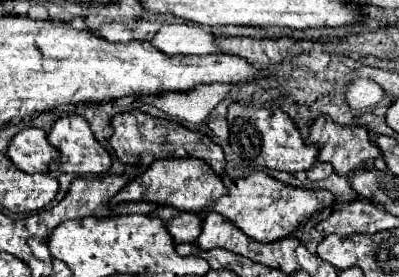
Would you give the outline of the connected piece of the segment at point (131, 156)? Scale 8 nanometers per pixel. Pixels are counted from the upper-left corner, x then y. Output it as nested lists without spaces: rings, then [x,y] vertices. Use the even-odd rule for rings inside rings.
[[[132,110],[132,112],[116,114],[112,118],[112,128],[114,128],[114,134],[108,142],[114,148],[116,156],[124,164],[132,164],[132,166],[138,166],[140,170],[146,170],[158,158],[186,158],[186,156],[192,156],[192,158],[204,160],[222,178],[226,176],[226,172],[224,172],[226,158],[224,158],[222,148],[214,140],[210,140],[210,136],[206,136],[202,132],[192,132],[192,130],[184,128],[182,124],[178,124],[174,120],[154,118],[150,114]]]

